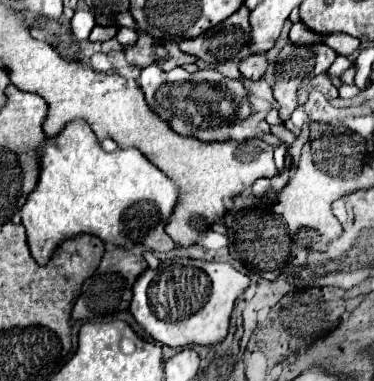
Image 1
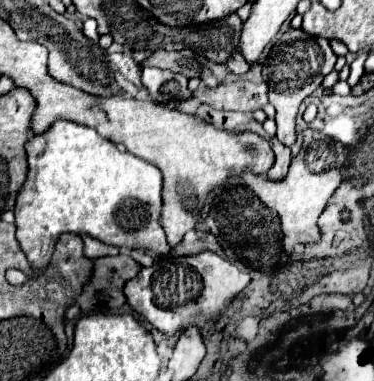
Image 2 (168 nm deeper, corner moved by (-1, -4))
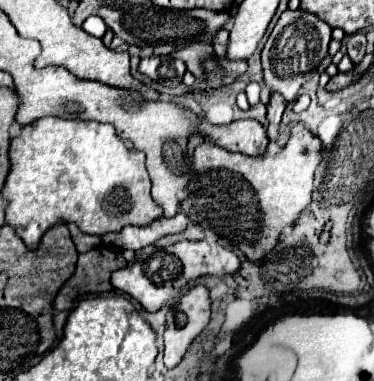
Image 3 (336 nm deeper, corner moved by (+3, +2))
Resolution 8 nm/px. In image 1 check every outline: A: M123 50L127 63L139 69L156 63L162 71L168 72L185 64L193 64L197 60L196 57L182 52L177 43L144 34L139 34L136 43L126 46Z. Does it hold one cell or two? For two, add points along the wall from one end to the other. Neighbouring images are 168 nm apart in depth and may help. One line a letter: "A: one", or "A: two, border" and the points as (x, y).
A: one

